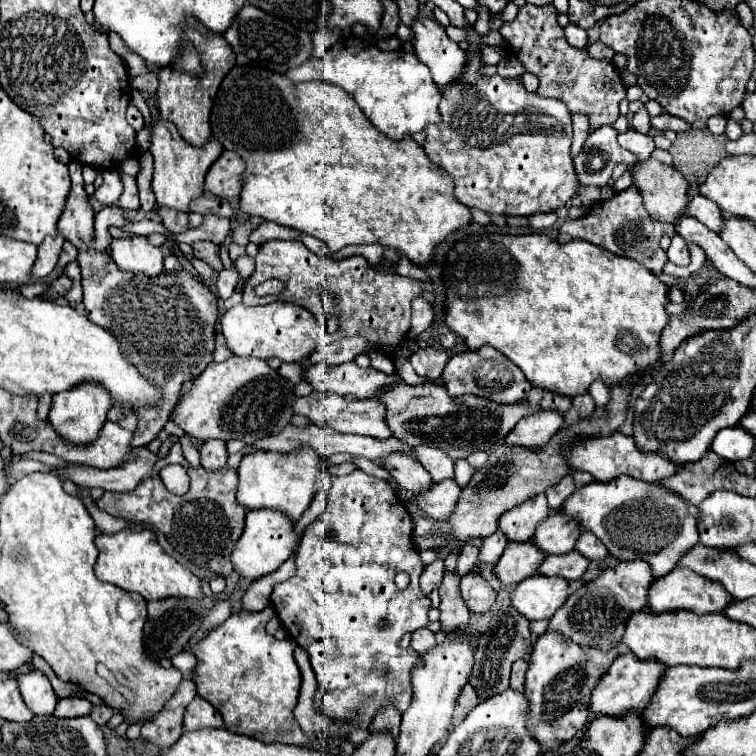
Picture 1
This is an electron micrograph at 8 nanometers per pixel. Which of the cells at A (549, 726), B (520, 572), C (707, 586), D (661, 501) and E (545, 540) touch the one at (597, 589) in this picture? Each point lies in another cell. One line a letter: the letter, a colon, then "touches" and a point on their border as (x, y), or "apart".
A: touches (579, 643)
B: apart
C: touches (648, 594)
D: touches (640, 559)
E: apart

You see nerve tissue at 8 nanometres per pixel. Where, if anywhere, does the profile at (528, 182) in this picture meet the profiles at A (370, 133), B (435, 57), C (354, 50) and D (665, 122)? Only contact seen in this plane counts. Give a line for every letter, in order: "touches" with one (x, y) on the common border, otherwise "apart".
A: touches (445, 174)
B: touches (458, 76)
C: touches (437, 109)
D: apart

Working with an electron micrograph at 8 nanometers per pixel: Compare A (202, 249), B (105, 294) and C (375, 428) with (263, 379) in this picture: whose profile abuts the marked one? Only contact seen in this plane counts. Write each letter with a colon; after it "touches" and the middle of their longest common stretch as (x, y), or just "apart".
A: apart
B: touches (205, 369)
C: touches (291, 406)

